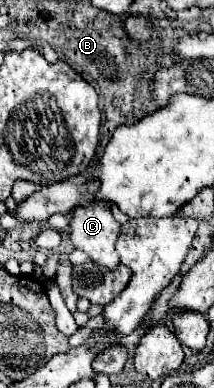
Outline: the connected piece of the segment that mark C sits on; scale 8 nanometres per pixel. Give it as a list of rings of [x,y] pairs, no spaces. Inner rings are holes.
[[[93,201],[71,211],[69,241],[75,249],[85,251],[97,265],[117,269],[119,257],[115,251],[115,241],[119,233],[121,225],[113,219],[105,201]]]

